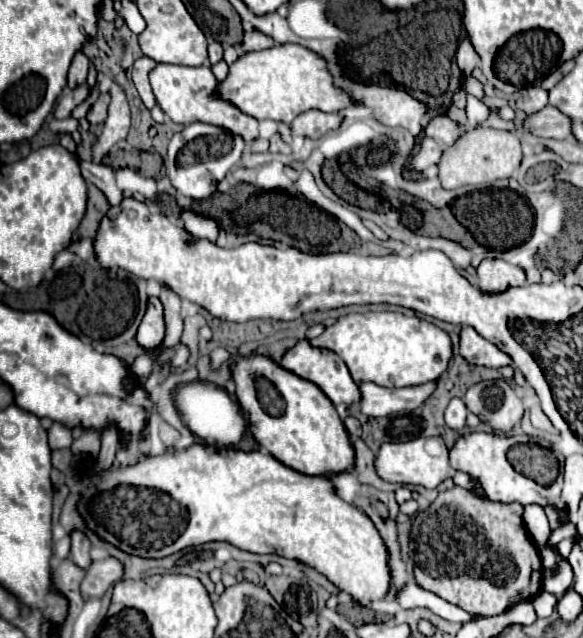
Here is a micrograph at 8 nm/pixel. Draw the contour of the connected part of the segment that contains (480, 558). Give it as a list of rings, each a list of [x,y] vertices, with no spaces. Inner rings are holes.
[[[478,479],[472,481],[474,481],[474,491],[464,487],[452,487],[448,491],[442,491],[438,493],[430,509],[412,521],[412,529],[408,535],[410,545],[414,545],[412,575],[422,589],[436,593],[444,601],[468,613],[492,616],[518,605],[522,601],[520,595],[536,595],[542,589],[544,569],[542,569],[540,553],[532,543],[532,537],[522,519],[524,507],[520,503],[494,503],[488,497],[484,497]],[[486,531],[508,531],[508,545],[492,547]]]

